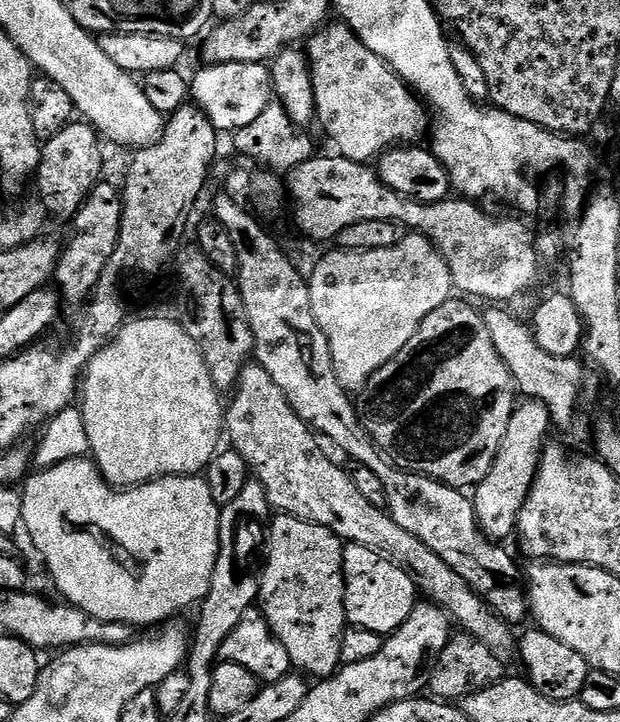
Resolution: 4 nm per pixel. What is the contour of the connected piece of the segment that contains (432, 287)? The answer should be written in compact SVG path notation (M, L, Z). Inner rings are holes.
M419 234L405 235L402 242L386 250L335 251L317 262L312 276L310 272L310 306L314 310L314 318L318 318L318 326L322 326L322 334L326 334L330 342L338 382L346 390L359 390L375 372L386 366L386 362L398 355L410 338L414 338L418 326L422 326L426 317L434 314L438 306L453 299L451 266L435 244Z

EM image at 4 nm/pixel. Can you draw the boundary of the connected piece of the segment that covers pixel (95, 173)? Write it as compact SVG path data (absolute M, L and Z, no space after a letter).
M74 120L41 147L39 170L36 173L37 193L53 221L75 220L90 190L101 181L104 166L101 145L103 146L101 137L91 124Z

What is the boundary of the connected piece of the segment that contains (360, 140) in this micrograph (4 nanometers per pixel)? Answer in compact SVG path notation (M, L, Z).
M329 22L309 36L306 41L306 55L309 64L312 65L316 118L319 127L324 127L325 134L332 139L332 144L336 147L333 149L347 160L368 164L397 146L408 146L419 141L416 139L424 131L425 133L429 131L429 109L417 99L412 89L404 83L404 79L385 60L378 58L374 50L367 48L347 24Z

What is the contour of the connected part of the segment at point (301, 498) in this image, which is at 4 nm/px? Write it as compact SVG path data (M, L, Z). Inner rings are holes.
M249 362L242 370L230 399L232 401L226 404L227 439L232 439L231 447L248 463L251 475L262 482L268 503L277 513L326 526L341 541L349 544L370 546L370 550L380 552L410 572L419 591L443 605L451 619L459 627L460 624L464 627L461 629L467 635L497 650L511 644L513 647L513 629L473 592L461 576L454 574L454 570L450 570L450 566L446 566L446 562L442 562L426 542L398 526L381 505L368 502L358 486L354 486L351 475L343 472L320 449L317 433L298 418L286 394L278 390L278 382L266 374L264 367Z

